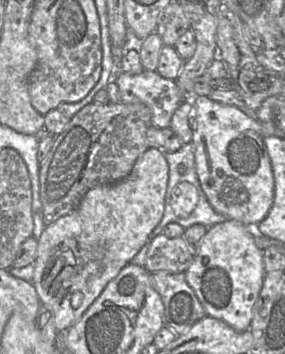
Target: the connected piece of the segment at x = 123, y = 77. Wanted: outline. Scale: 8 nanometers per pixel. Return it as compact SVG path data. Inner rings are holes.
M120 70L114 82L119 88L121 102L145 104L151 111L151 125L159 129L170 127L176 109L186 98L192 99L182 93L175 80L164 78L156 71L129 74Z

